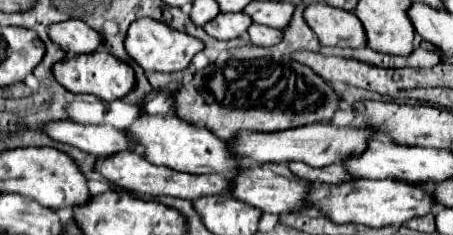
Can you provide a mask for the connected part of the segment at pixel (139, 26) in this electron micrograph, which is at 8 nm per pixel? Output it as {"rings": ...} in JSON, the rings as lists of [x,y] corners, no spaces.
{"rings":[[[142,17],[136,19],[134,23],[130,23],[126,39],[124,39],[124,47],[126,53],[144,69],[144,71],[162,71],[162,73],[174,73],[174,71],[182,71],[192,57],[204,49],[204,43],[196,37],[190,37],[188,33],[176,31],[160,21],[154,21],[150,17]]]}

